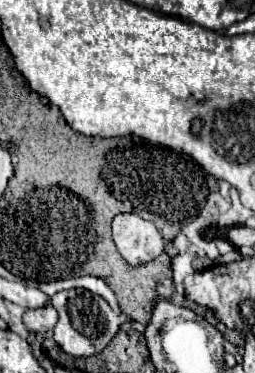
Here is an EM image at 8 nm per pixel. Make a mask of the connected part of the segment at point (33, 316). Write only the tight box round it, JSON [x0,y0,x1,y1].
[22,305,58,335]

